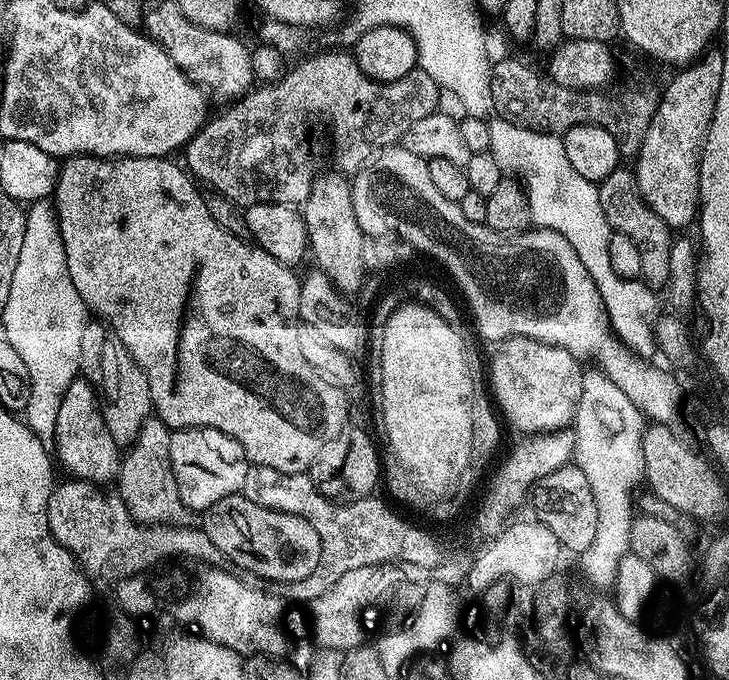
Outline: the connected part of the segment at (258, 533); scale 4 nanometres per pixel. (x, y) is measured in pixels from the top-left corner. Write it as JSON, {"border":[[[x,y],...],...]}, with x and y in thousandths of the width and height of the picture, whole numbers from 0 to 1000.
{"border":[[[325,726],[283,749],[277,756],[277,781],[305,809],[314,831],[343,838],[358,854],[396,859],[425,850],[431,834],[431,784],[425,768],[409,756],[370,750]]]}

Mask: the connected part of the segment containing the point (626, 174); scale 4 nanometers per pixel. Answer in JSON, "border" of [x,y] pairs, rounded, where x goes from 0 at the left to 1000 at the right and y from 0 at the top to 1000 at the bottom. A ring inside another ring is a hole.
{"border":[[[852,244],[837,254],[820,271],[820,297],[826,297],[826,315],[841,341],[859,344],[875,368],[875,381],[881,385],[877,410],[896,426],[915,425],[919,409],[919,368],[925,357],[923,337],[892,309],[872,274],[872,256],[866,246]]]}

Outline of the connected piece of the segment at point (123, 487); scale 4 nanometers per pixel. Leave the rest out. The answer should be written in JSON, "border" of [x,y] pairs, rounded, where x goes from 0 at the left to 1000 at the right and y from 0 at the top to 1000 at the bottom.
{"border":[[[204,615],[195,626],[189,644],[169,666],[162,701],[162,726],[192,771],[225,772],[233,776],[267,776],[270,754],[250,738],[244,726],[244,709],[239,709],[239,691],[233,685],[233,644],[236,635],[224,616]]]}

